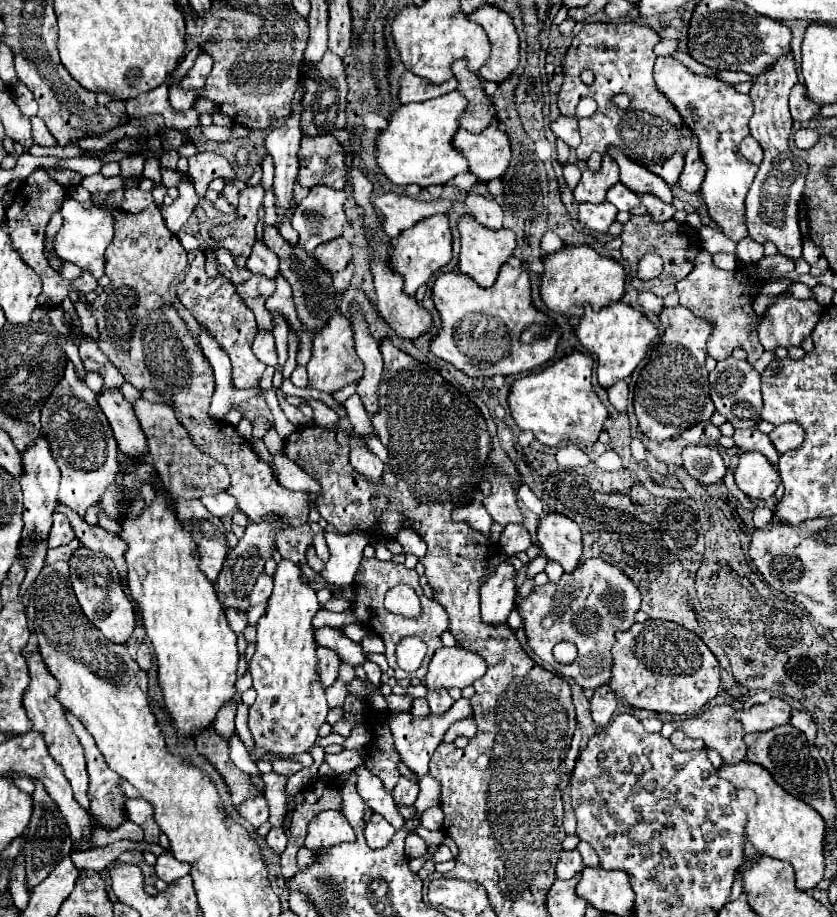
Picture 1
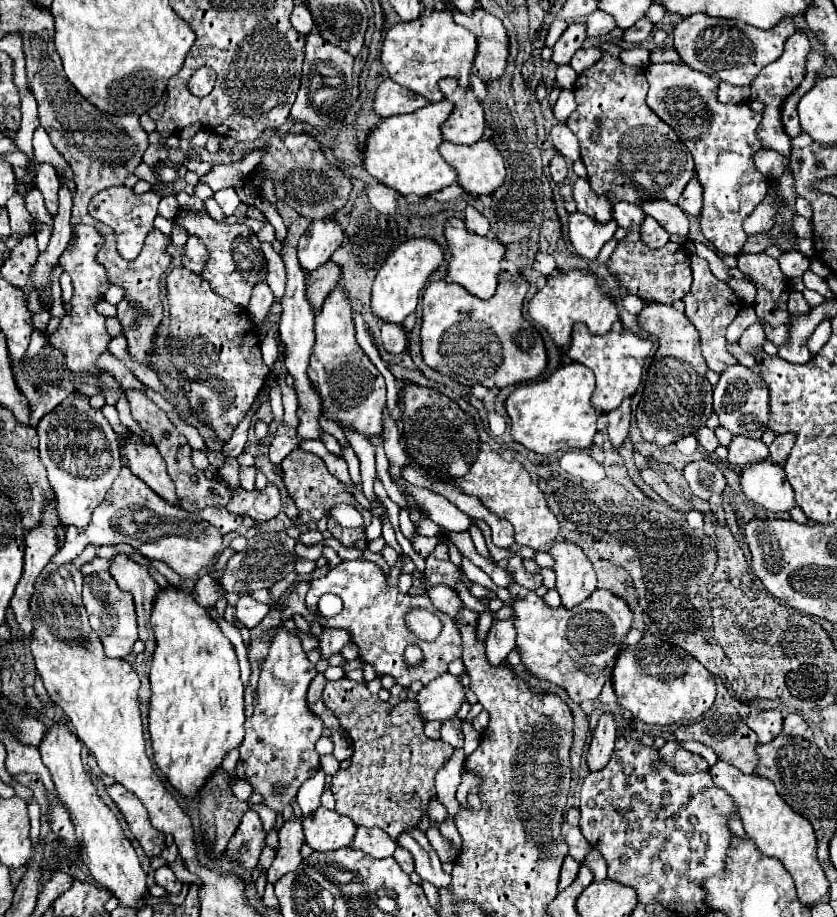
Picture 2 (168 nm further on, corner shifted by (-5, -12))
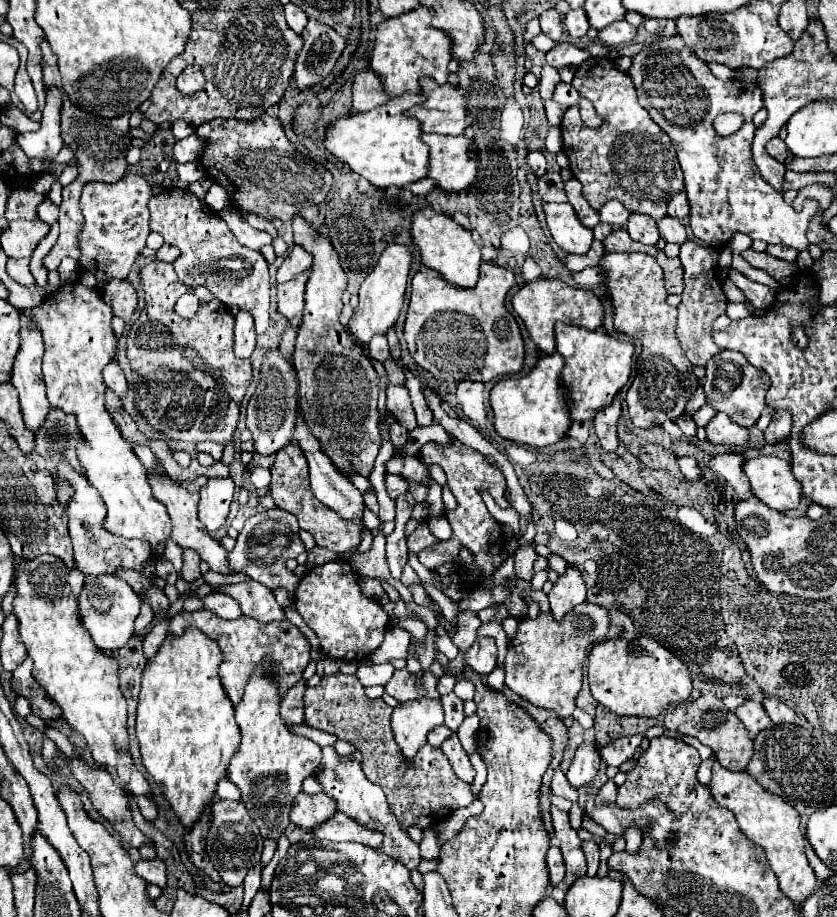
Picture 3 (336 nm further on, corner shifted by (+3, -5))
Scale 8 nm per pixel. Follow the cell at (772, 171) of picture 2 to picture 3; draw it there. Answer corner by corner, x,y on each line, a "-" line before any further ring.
773,137
767,145
767,153
769,155
773,155
777,161
785,161
787,159
787,145
785,145
785,141
783,139
779,139
779,137

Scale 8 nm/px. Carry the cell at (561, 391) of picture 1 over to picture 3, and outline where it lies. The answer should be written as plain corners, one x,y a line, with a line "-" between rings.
553,353
541,357
531,373
523,377
507,377
491,389
491,409
493,409
493,427
503,437
517,445
545,447
557,443
565,437
565,431
571,427
565,395
559,389
559,375
563,369
561,355

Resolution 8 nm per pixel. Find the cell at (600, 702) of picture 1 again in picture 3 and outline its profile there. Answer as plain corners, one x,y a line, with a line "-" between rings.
583,743
577,749
577,755
575,755
575,759
573,759
573,763
567,771
569,785
575,787
575,789
587,787
595,779
599,765
601,765
601,761
597,759
597,747

